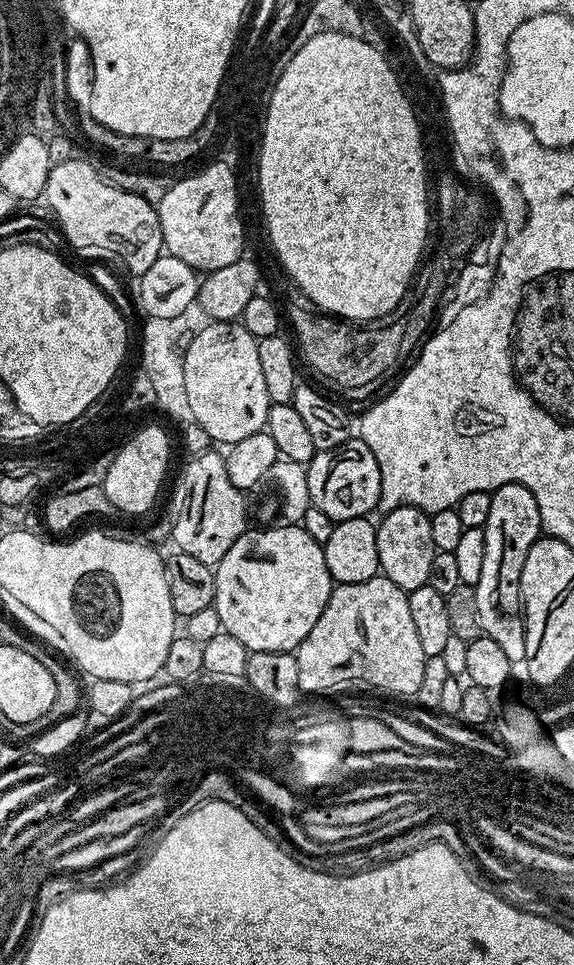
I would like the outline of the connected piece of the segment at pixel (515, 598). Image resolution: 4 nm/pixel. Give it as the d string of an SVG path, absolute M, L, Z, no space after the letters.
M507 484L497 488L492 493L490 518L486 518L483 530L486 534L486 555L482 562L482 578L478 578L478 582L474 586L478 598L480 630L483 635L494 638L494 642L498 642L498 646L502 646L506 658L520 662L524 658L524 618L521 615L520 602L522 566L526 566L526 554L530 554L530 546L534 546L534 542L539 540L542 535L538 502L534 502L534 494L530 494L530 490L521 484Z

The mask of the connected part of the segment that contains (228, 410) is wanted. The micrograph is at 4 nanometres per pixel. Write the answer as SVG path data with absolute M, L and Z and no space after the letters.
M208 322L196 333L194 342L184 355L186 370L186 394L190 397L192 420L200 424L217 445L231 446L255 432L265 431L268 423L268 410L272 399L266 394L266 381L258 359L258 339L251 336L239 322Z

